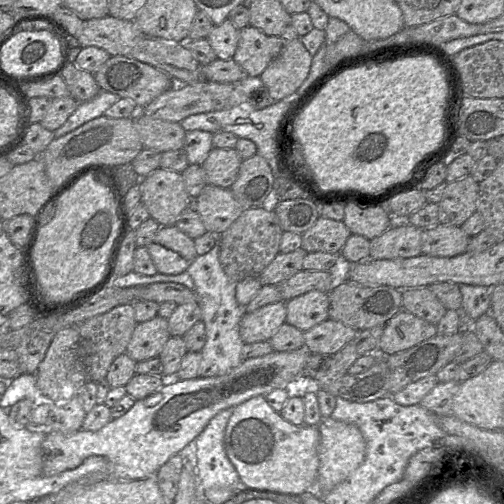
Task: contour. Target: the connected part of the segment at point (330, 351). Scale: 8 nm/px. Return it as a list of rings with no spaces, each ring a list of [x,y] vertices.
[[[329,318],[304,332],[304,347],[310,354],[332,356],[354,339],[358,332]]]

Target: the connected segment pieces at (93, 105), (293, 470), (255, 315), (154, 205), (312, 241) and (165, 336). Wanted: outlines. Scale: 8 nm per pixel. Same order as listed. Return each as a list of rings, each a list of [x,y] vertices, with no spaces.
[[[100,91],[93,99],[87,102],[79,102],[75,111],[69,116],[67,121],[57,130],[54,131],[54,137],[59,138],[83,124],[101,117],[105,111],[121,97],[108,91]]]
[[[255,396],[234,407],[224,435],[225,451],[241,482],[248,489],[277,494],[316,491],[319,443],[318,427],[291,424],[268,405],[264,396]]]
[[[285,301],[271,303],[242,316],[240,337],[244,344],[269,341],[285,322]]]
[[[158,168],[140,180],[141,202],[147,208],[150,217],[161,226],[173,226],[179,216],[193,206],[193,199],[186,191],[182,173]]]
[[[320,216],[314,225],[301,235],[301,248],[307,253],[328,252],[340,254],[350,235],[351,232],[343,221]]]
[[[157,316],[137,323],[126,354],[136,363],[159,357],[170,337],[168,319]]]

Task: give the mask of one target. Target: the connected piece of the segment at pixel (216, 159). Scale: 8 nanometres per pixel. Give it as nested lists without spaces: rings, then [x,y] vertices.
[[[212,148],[202,164],[207,184],[230,189],[238,177],[242,162],[236,149]]]

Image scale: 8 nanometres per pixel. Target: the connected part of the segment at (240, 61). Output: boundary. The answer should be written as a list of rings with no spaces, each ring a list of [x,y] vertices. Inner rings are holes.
[[[248,25],[240,29],[233,59],[249,76],[260,76],[282,47],[279,36],[267,35]]]

